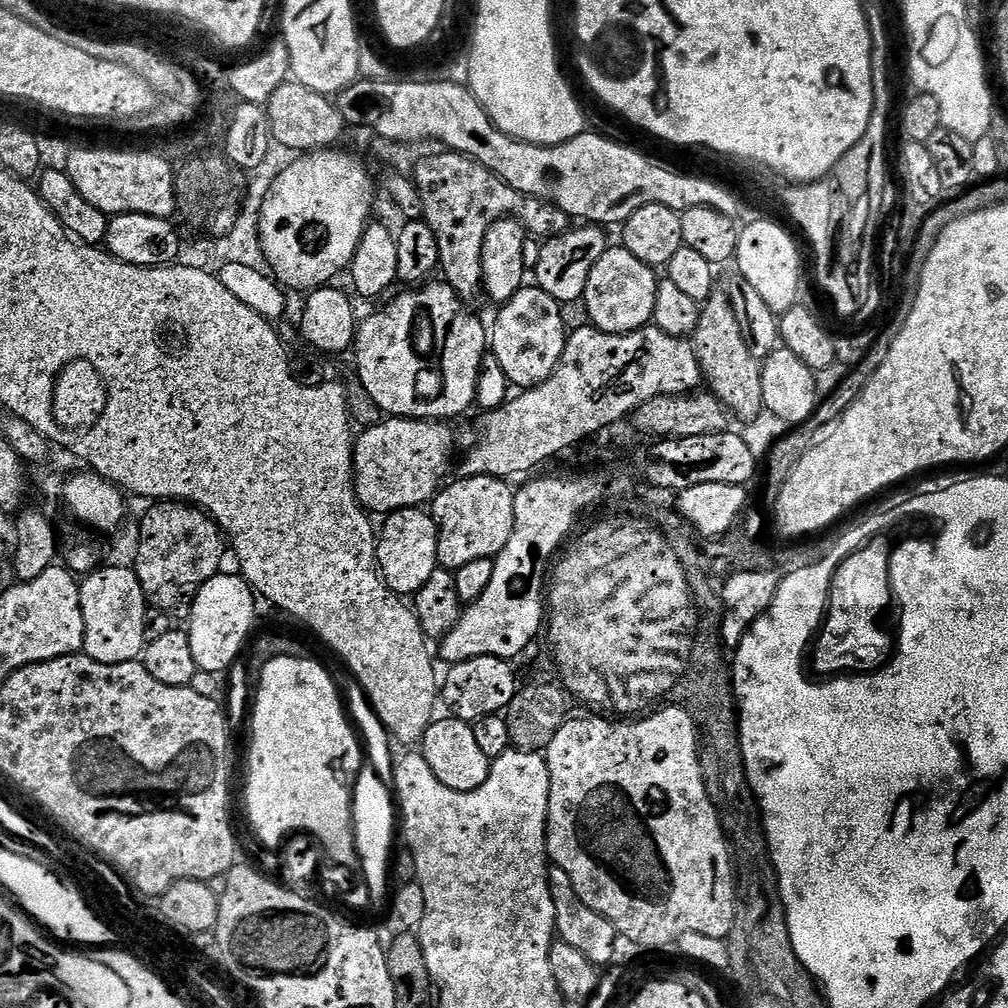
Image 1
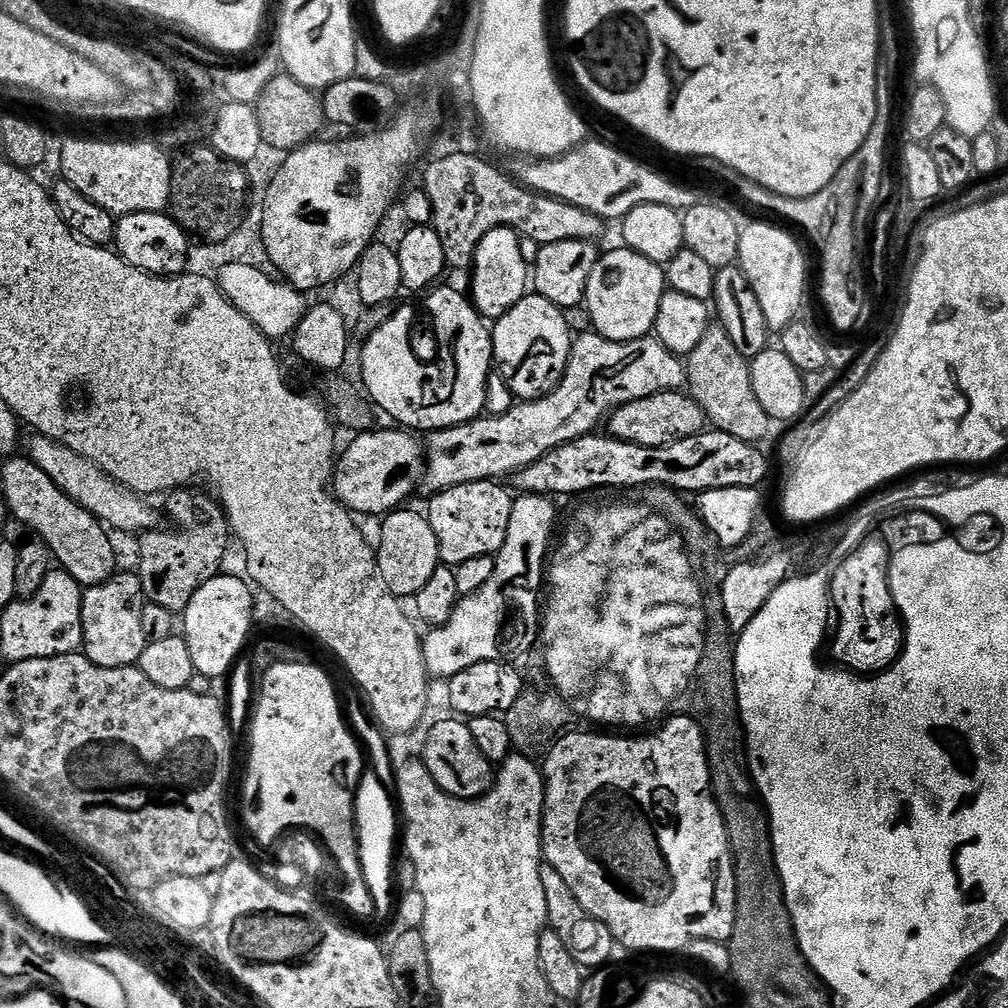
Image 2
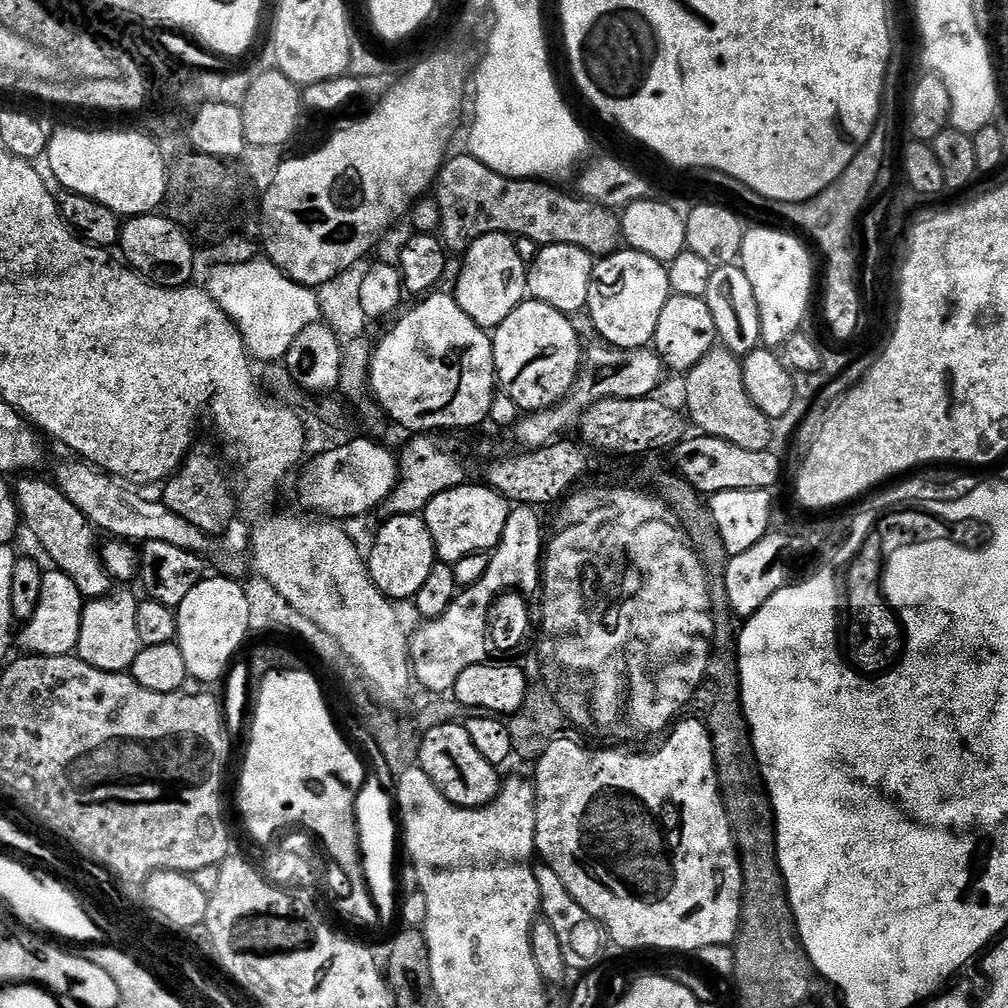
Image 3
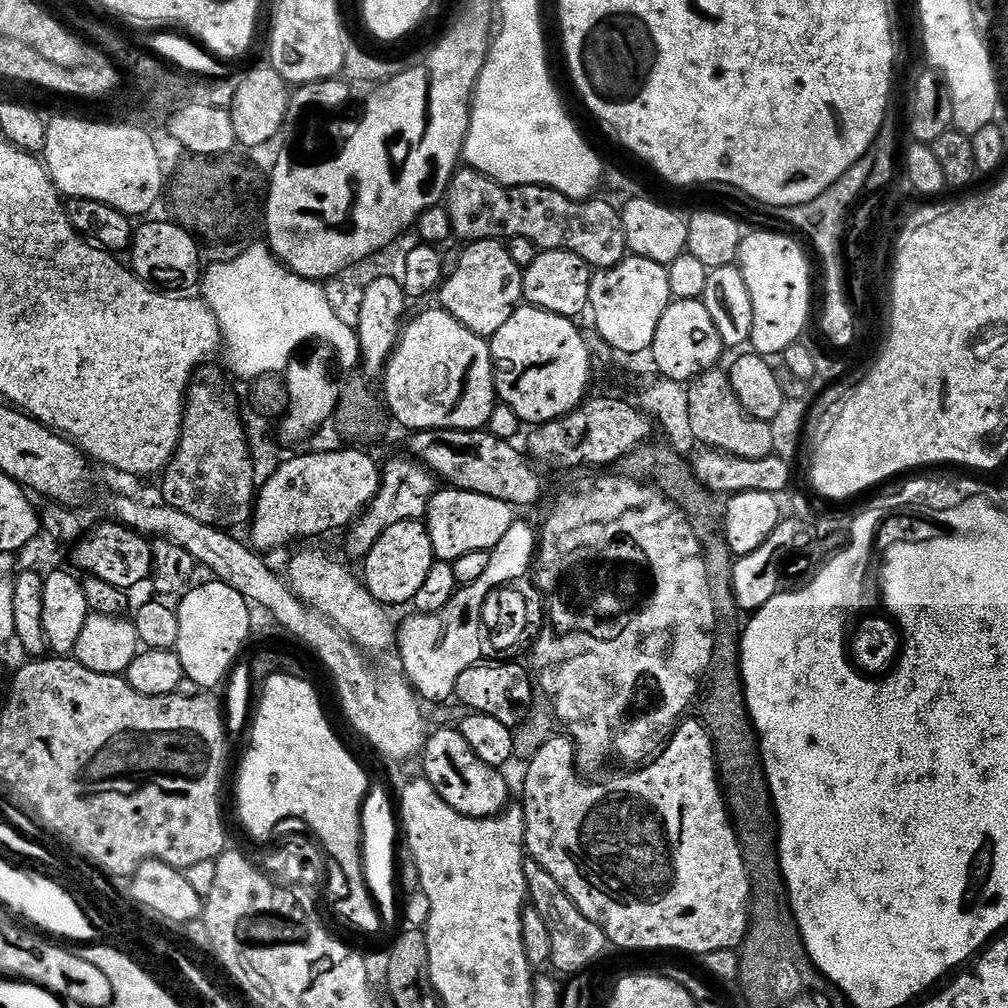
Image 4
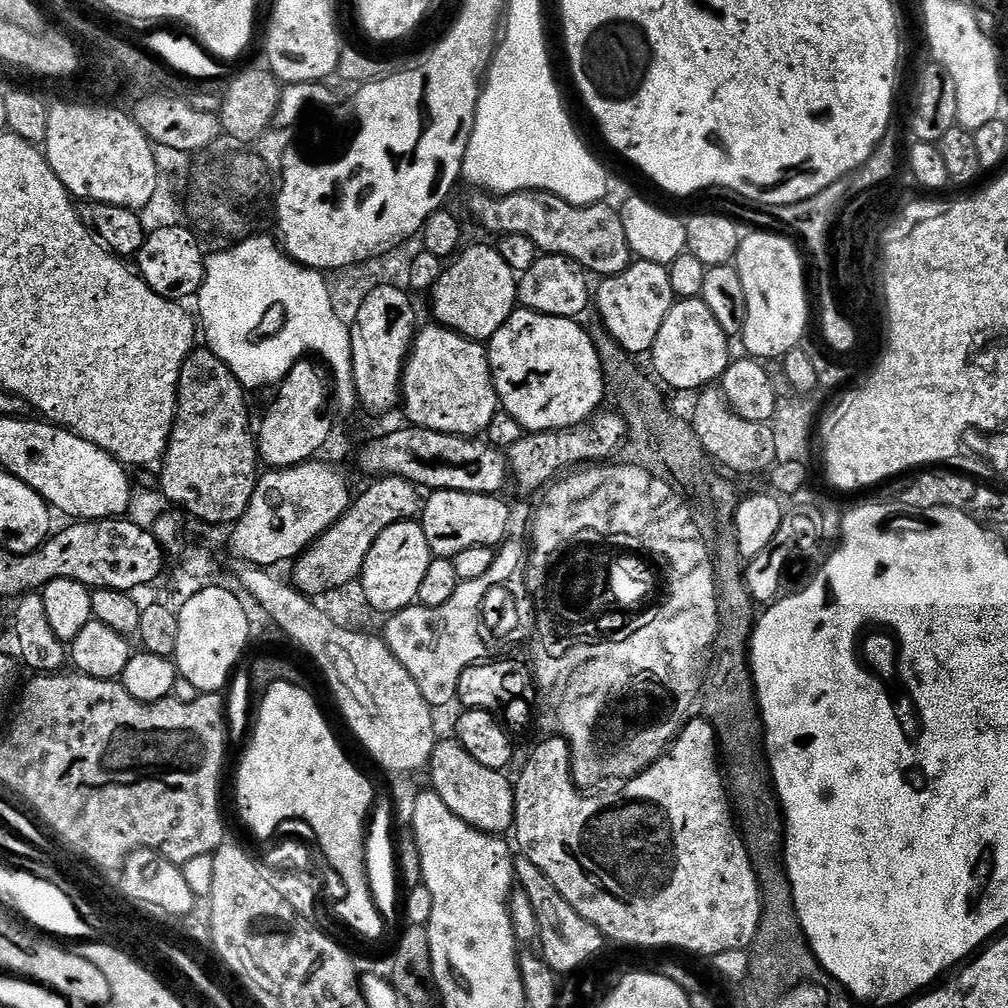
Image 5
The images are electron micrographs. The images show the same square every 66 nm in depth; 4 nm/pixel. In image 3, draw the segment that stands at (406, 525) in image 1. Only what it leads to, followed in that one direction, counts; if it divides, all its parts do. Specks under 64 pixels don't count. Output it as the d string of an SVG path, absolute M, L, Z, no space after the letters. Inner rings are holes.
M390 516L383 521L380 533L367 553L368 572L374 586L393 602L411 601L422 590L422 582L437 564L436 547L430 538L430 530L420 516Z

